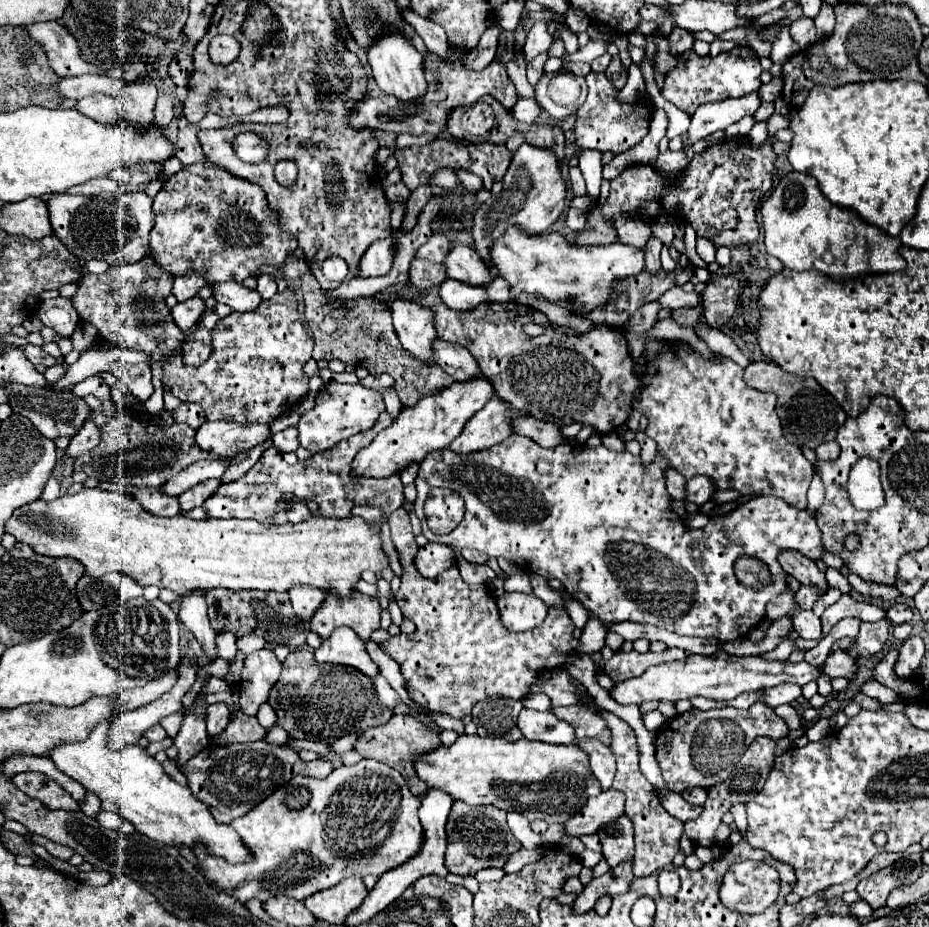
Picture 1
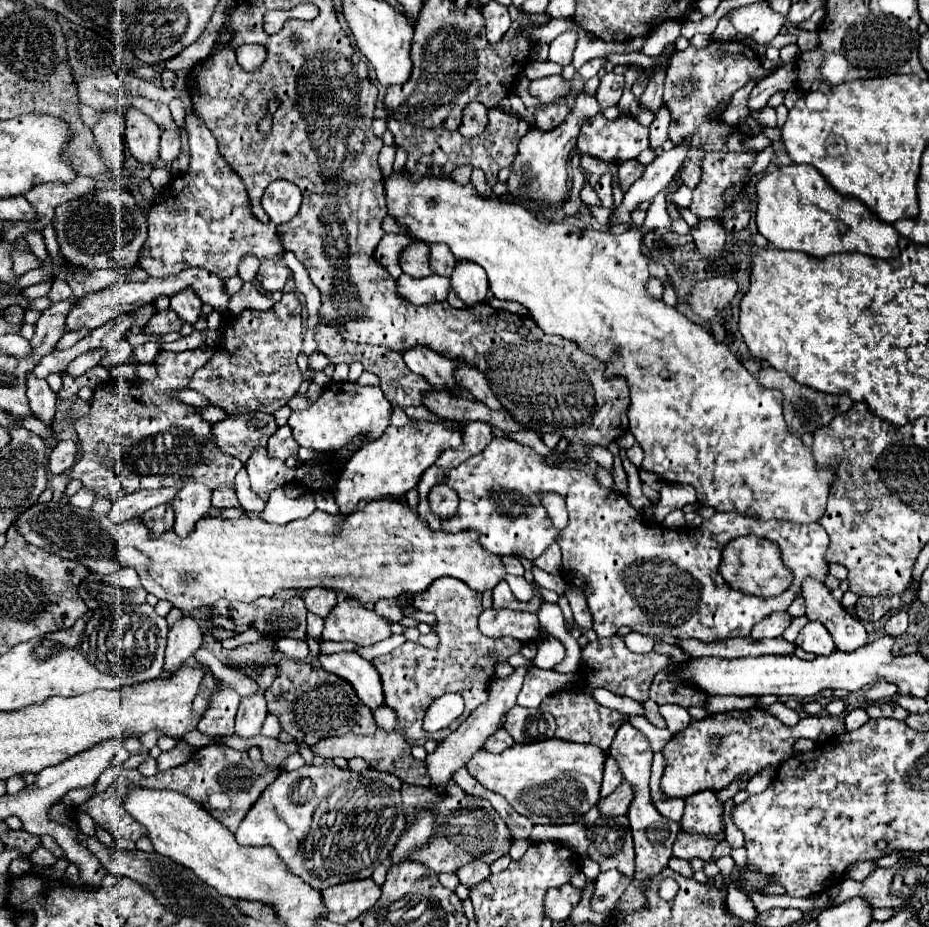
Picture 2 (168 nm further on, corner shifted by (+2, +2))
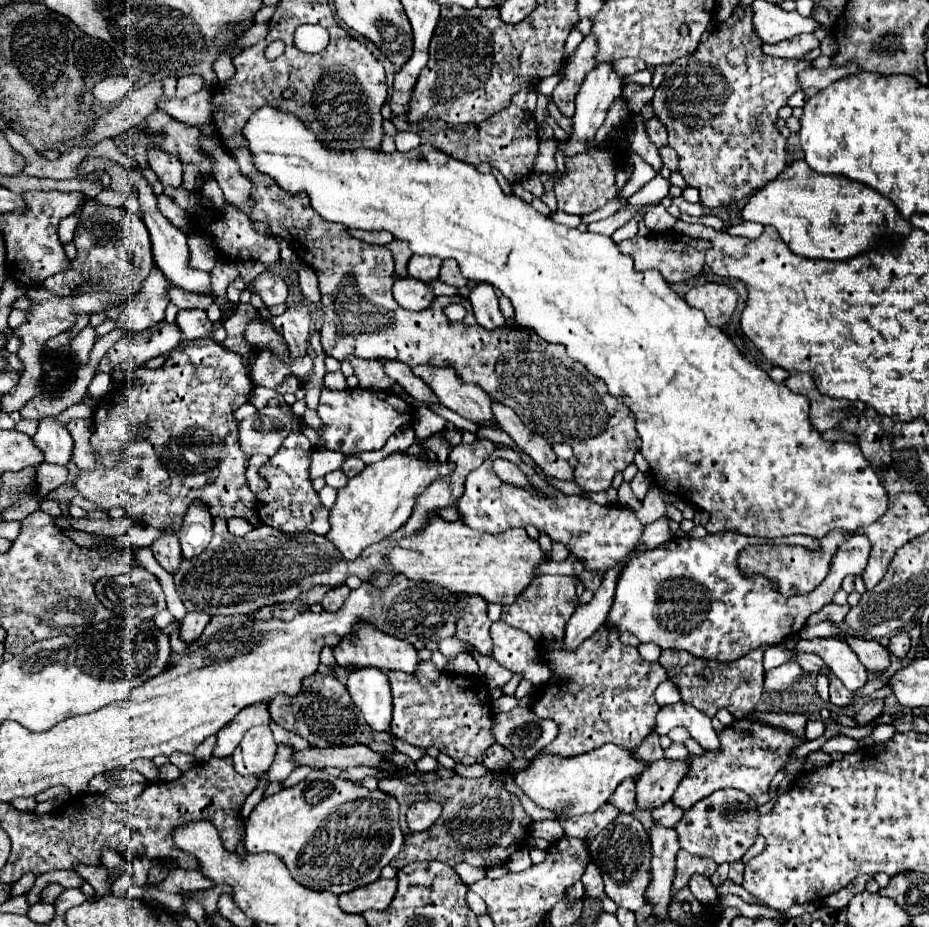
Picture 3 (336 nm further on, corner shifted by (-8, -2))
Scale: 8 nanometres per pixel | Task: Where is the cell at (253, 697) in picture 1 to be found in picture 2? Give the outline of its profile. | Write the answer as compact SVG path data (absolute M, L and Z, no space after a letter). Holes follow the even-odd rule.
M258 687L258 691L250 697L242 697L238 715L236 715L236 735L238 737L254 737L260 733L260 727L268 715L264 689Z

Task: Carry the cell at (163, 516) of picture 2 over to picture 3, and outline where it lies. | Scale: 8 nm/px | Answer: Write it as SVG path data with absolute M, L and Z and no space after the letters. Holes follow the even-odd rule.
M164 529L164 535L152 545L154 557L158 559L158 563L168 571L168 573L176 573L182 561L180 555L180 547L178 547L178 537L174 531Z

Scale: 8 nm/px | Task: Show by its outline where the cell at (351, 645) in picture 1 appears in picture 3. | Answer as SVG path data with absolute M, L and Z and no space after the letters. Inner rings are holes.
M366 669L348 675L346 683L354 705L362 711L366 723L374 731L390 731L392 695L388 677L382 671Z

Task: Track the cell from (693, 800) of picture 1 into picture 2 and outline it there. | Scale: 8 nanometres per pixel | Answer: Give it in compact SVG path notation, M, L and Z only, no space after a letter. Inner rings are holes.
M702 791L685 799L684 819L680 821L680 827L688 833L716 835L724 825L722 815L724 815L724 807L716 799L716 792ZM692 803L700 803L700 805L696 807Z

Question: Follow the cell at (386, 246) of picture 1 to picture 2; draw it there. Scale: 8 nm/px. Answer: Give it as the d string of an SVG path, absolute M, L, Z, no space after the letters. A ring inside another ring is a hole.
M384 235L374 251L374 259L394 277L398 279L402 275L400 269L400 253L404 247L410 245L410 237L408 235Z

